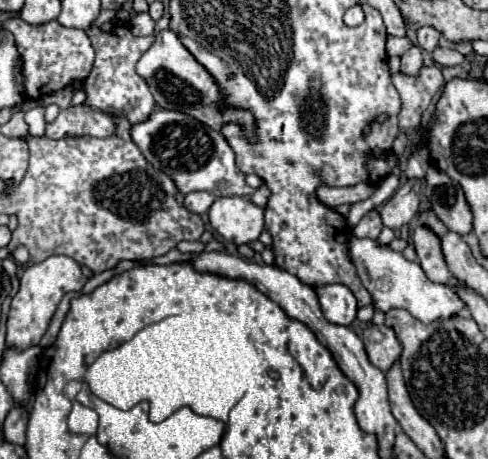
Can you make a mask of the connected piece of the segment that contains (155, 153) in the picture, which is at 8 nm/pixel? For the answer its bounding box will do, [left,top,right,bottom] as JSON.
[130,107,254,199]

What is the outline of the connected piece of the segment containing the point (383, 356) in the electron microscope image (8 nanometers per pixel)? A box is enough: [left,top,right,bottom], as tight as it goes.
[364,325,400,371]

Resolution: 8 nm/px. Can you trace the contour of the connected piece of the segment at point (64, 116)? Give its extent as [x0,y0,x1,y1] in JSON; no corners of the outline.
[46,105,116,139]

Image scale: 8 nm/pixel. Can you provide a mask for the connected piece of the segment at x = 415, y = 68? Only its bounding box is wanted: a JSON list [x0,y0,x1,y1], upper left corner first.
[400,45,422,75]

